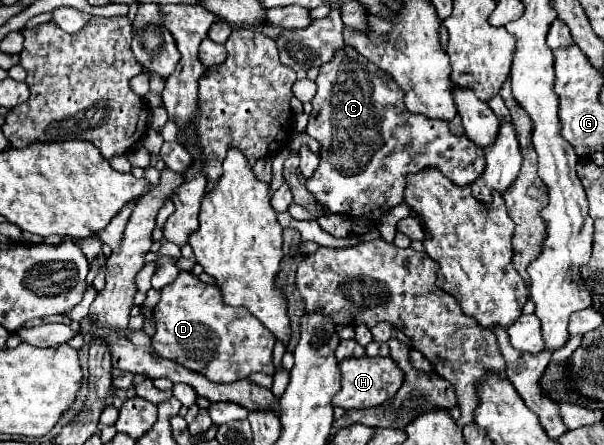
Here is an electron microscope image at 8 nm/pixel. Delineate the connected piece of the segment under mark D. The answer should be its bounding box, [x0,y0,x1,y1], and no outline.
[154,271,274,383]

